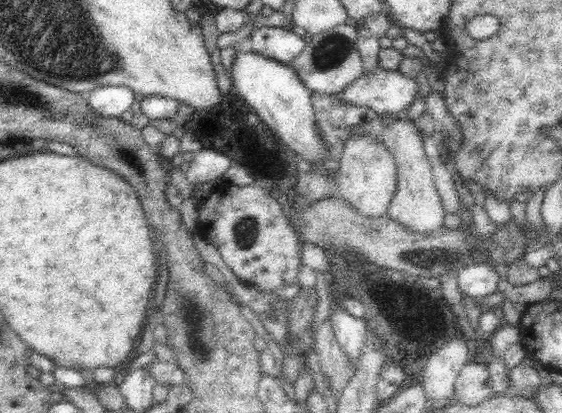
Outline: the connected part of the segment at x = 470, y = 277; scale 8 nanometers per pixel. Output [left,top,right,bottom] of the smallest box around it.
[457,263,500,299]

